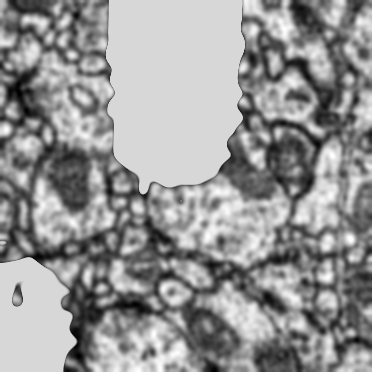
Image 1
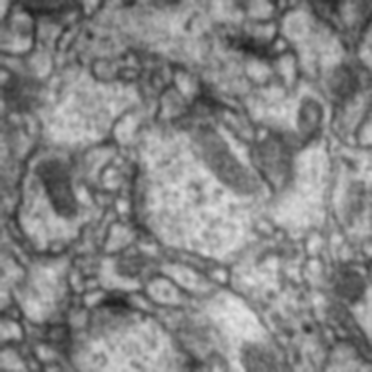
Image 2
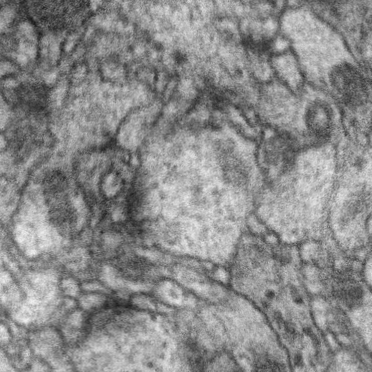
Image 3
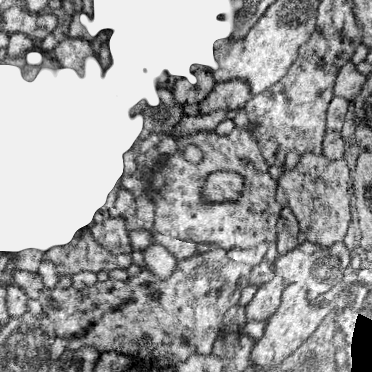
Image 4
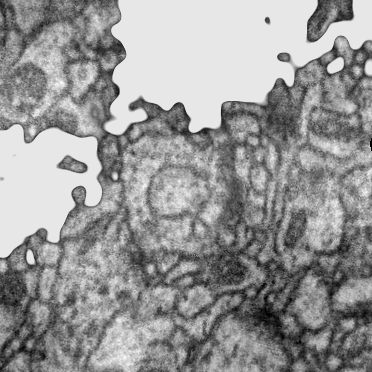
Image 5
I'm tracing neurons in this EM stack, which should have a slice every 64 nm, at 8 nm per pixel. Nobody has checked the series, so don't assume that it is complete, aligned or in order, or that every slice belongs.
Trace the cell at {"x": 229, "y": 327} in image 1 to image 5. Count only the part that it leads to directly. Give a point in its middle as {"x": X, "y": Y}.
{"x": 111, "y": 369}

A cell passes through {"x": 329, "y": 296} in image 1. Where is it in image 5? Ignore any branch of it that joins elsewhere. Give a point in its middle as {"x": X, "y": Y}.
{"x": 37, "y": 313}

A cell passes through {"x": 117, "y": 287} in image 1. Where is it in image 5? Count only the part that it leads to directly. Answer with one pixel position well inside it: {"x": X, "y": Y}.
{"x": 234, "y": 273}

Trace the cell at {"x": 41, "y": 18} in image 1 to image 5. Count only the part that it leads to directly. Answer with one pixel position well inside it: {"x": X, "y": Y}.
{"x": 337, "y": 100}

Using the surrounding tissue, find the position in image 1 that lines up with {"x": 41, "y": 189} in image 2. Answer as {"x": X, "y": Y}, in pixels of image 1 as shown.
{"x": 56, "y": 192}

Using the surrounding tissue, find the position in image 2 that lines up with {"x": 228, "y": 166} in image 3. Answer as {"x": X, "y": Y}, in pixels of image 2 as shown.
{"x": 225, "y": 166}

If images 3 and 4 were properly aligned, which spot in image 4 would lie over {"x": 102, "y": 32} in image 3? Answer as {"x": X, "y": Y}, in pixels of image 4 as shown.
{"x": 67, "y": 315}

